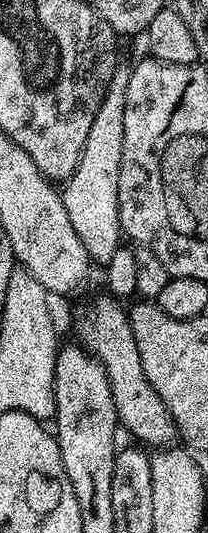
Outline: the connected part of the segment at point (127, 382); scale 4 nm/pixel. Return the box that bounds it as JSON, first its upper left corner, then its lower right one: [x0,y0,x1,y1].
[79,297,177,448]

